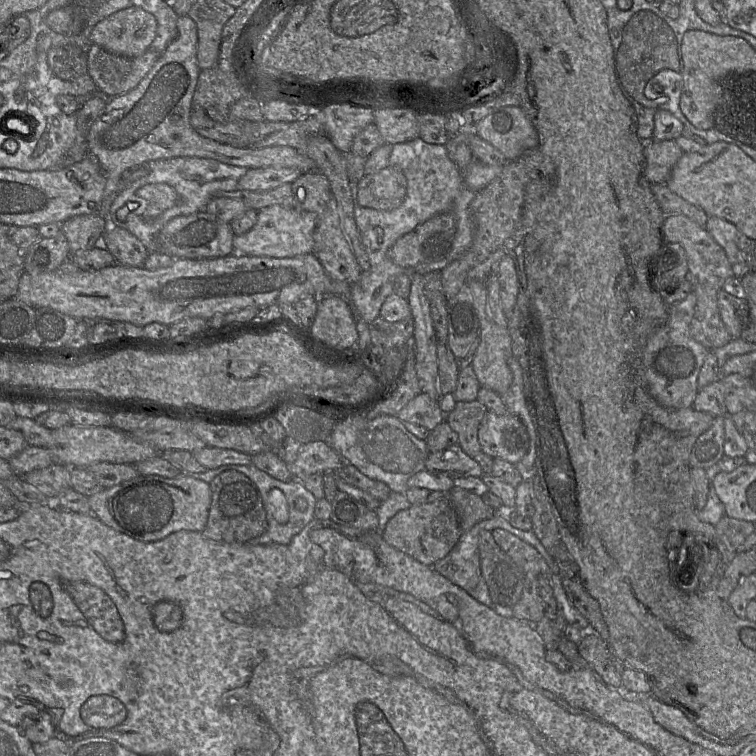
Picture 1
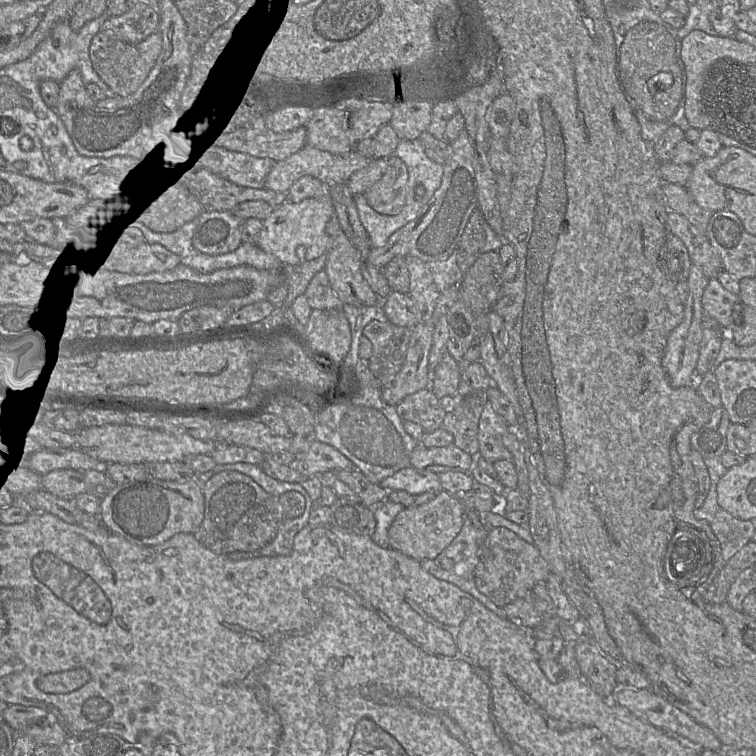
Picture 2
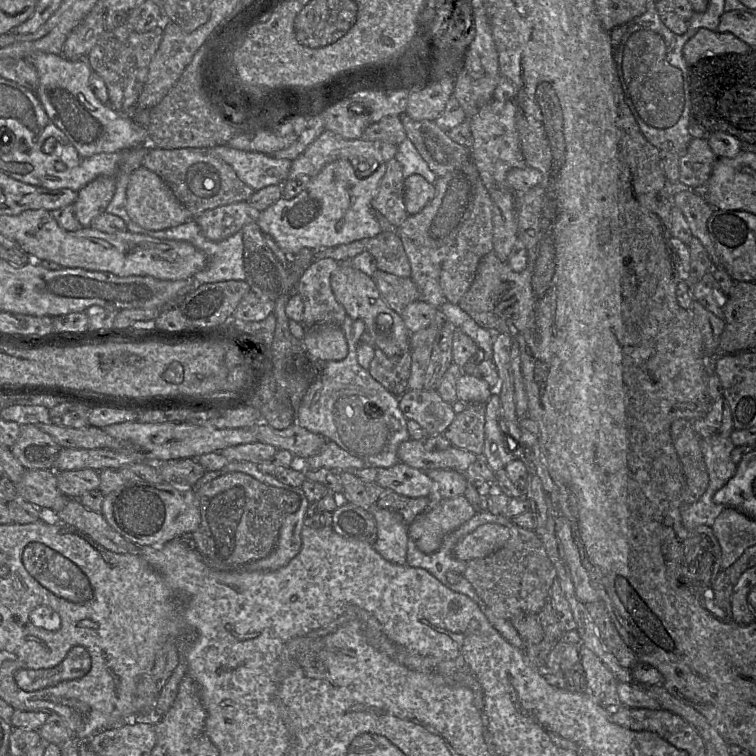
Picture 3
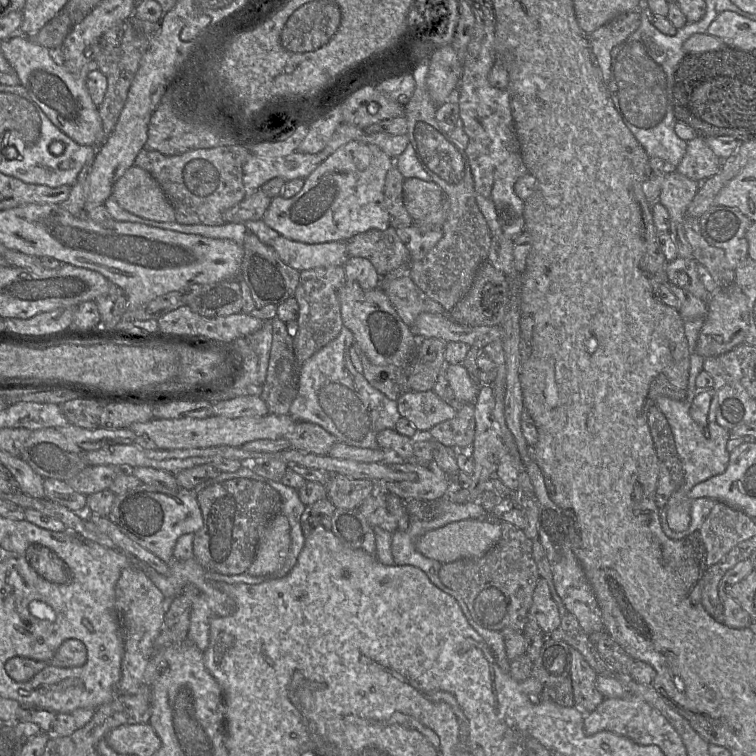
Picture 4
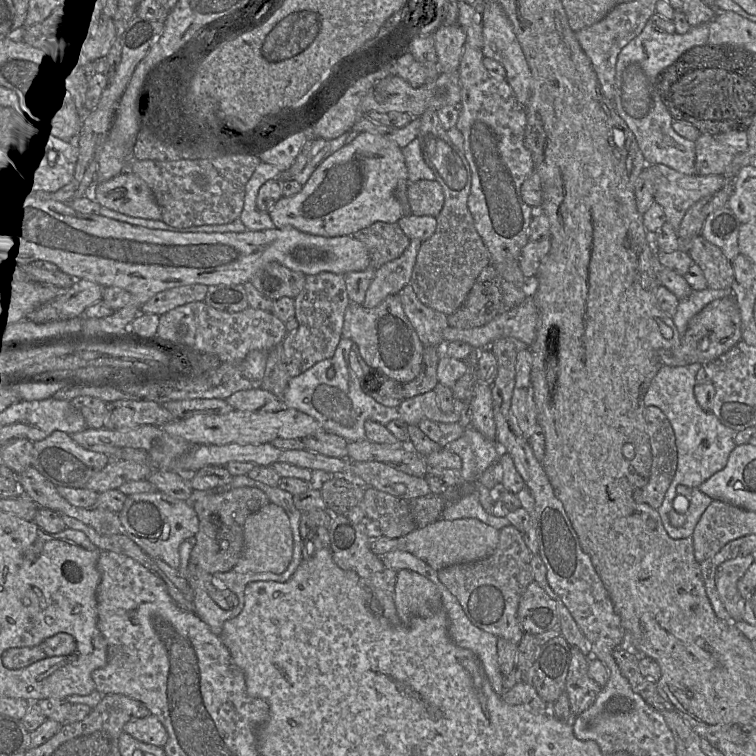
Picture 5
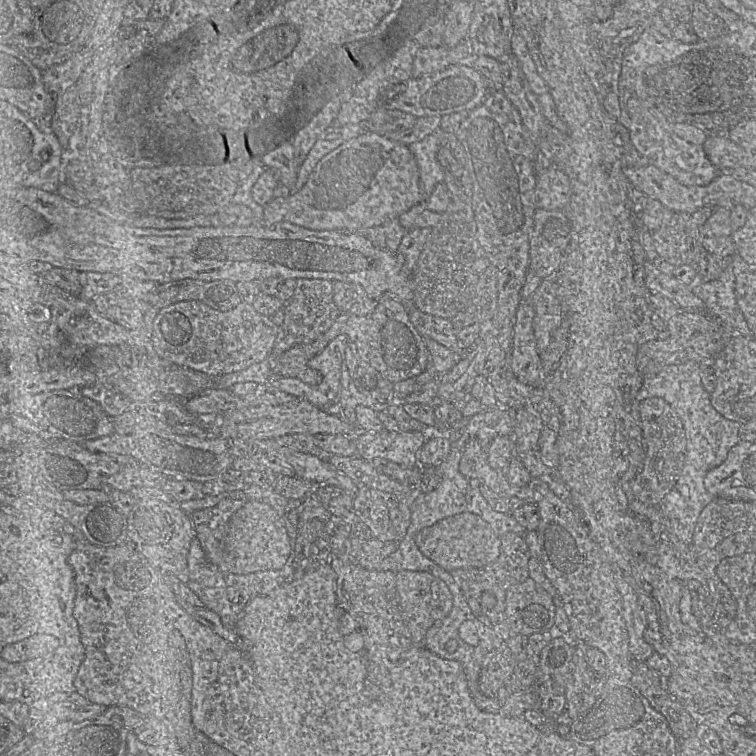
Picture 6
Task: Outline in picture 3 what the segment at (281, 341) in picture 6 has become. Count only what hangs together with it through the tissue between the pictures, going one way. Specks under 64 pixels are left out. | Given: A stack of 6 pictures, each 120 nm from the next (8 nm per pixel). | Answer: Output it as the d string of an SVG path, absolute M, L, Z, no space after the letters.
M332 258L313 262L301 275L296 290L304 305L302 324L305 328L318 324L342 326L346 310L331 289L331 275L340 265Z

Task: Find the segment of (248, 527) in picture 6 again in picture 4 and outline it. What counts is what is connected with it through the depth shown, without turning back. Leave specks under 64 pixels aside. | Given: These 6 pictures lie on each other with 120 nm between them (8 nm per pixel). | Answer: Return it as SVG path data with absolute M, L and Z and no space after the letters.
M280 513L263 530L255 558L246 573L250 576L265 576L278 571L283 566L290 547L289 521Z

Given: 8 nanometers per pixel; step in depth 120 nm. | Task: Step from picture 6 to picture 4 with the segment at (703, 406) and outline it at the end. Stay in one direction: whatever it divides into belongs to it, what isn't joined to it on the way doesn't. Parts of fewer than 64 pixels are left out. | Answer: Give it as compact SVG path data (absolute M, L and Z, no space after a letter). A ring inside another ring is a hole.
M692 352L690 356L689 377L685 398L682 400L676 400L662 395L658 396L655 400L655 406L664 414L671 427L676 450L684 473L683 484L670 496L666 505L660 509L660 520L663 532L667 537L673 540L685 539L690 534L699 531L717 500L706 497L692 500L689 498L689 491L696 484L723 473L729 462L729 453L726 449L726 444L730 439L729 431L720 426L717 422L709 423L705 427L700 426L690 416L691 404L697 392L696 377L703 370L703 365L704 358L699 354ZM682 501L691 501L689 503L691 522L685 531L675 532L669 527L667 516L669 510L678 506Z

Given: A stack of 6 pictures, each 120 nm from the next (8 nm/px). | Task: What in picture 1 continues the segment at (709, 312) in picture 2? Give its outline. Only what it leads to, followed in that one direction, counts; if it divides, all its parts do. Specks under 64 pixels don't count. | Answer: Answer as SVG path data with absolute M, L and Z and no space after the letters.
M723 288L718 293L721 319L732 339L738 339L750 324L750 309L746 298L738 298Z

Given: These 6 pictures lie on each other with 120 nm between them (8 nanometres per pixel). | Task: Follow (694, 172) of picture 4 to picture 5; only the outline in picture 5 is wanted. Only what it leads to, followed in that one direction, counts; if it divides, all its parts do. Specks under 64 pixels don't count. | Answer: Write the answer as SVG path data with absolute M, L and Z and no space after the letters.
M700 134L694 143L694 175L723 175L736 154L732 148L719 143L710 134Z

